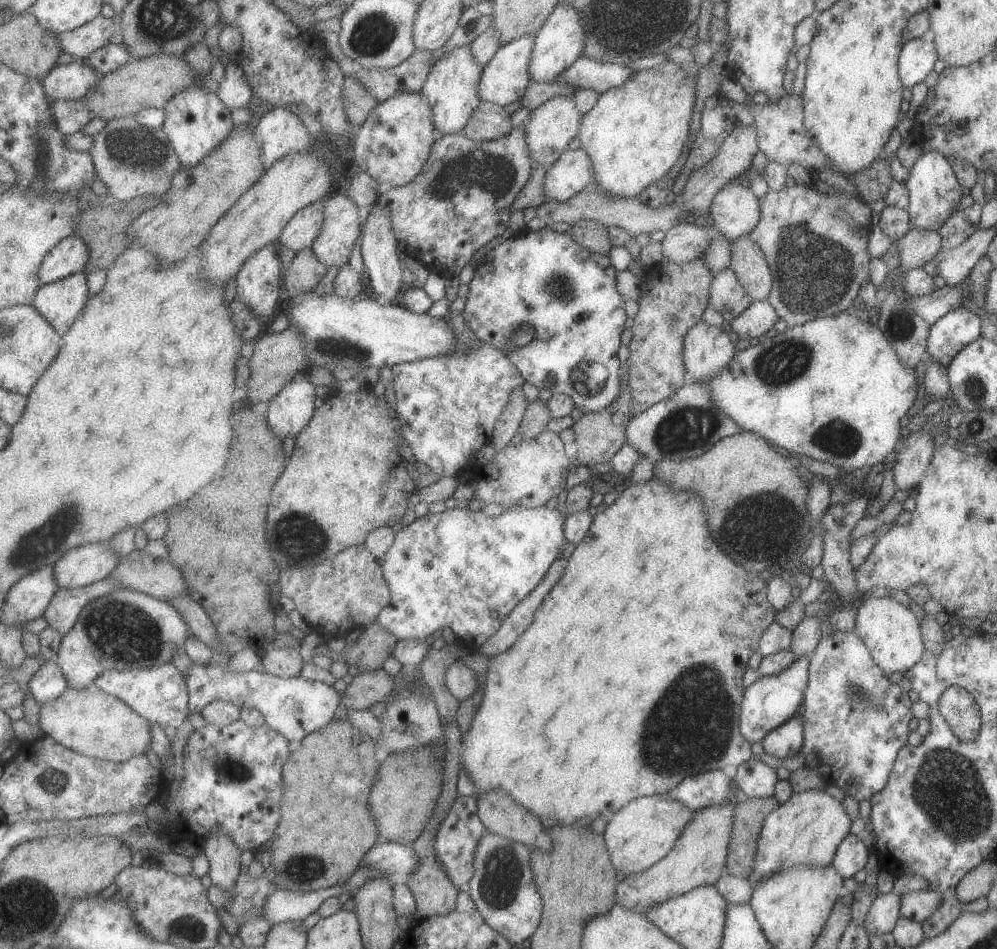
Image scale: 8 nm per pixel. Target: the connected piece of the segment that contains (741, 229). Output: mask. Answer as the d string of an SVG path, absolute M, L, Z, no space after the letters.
M732 181L716 193L710 212L710 224L728 240L736 240L756 228L760 201L750 187Z

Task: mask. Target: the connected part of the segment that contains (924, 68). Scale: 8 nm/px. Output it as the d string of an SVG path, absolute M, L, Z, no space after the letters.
M914 38L904 43L898 60L898 76L904 88L912 88L919 82L924 82L926 76L940 59L936 44L922 38Z

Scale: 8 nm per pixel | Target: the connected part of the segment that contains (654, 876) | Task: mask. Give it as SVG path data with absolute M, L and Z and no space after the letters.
M736 786L738 796L730 802L712 804L694 811L694 818L686 824L684 832L675 841L672 850L653 864L648 870L638 874L626 875L622 882L617 883L616 903L632 912L646 913L648 908L662 904L670 898L686 894L696 887L712 886L726 874L727 854L734 826L736 804L743 799L740 788Z

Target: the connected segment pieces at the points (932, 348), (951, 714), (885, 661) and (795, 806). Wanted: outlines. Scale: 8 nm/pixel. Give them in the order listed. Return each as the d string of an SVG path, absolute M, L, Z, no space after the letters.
M963 305L948 312L930 326L927 355L932 357L936 364L948 368L967 344L980 337L980 328L980 316Z
M947 688L939 698L939 711L960 740L970 742L979 736L981 711L975 698L964 688Z
M884 596L861 600L857 609L856 634L870 650L870 656L874 662L882 668L887 676L896 678L897 675L905 673L918 664L926 652L926 646L922 640L920 620L911 609L892 597Z
M818 790L795 792L788 802L779 804L764 821L757 842L752 878L749 879L753 884L752 888L762 878L768 878L774 872L788 870L792 866L830 866L838 845L849 835L850 828L850 816L836 798Z

